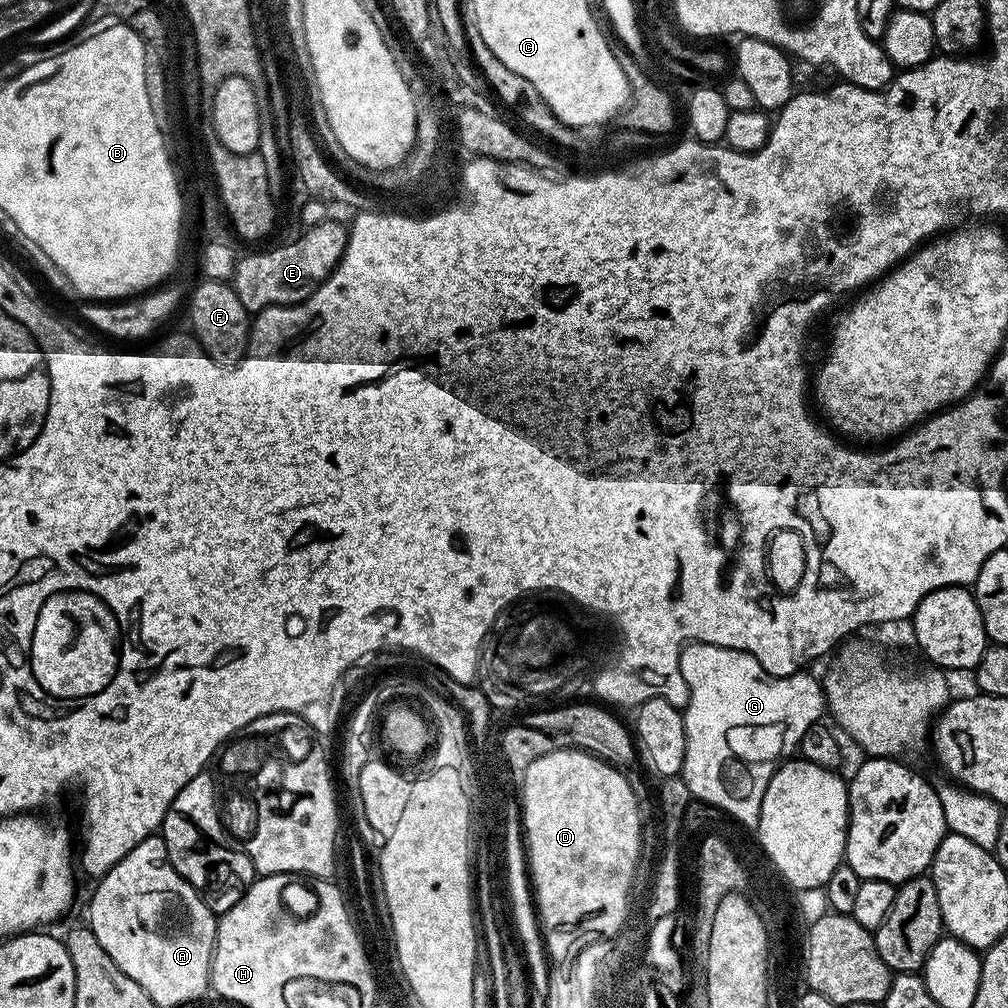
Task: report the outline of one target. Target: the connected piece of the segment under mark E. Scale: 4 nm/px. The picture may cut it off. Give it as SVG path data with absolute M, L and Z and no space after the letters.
M329 218L303 234L305 236L298 237L293 244L277 252L260 252L245 260L243 257L237 263L234 287L249 314L261 312L272 304L301 304L336 269L336 264L344 256L344 247L348 244L348 228L340 225L335 218Z

